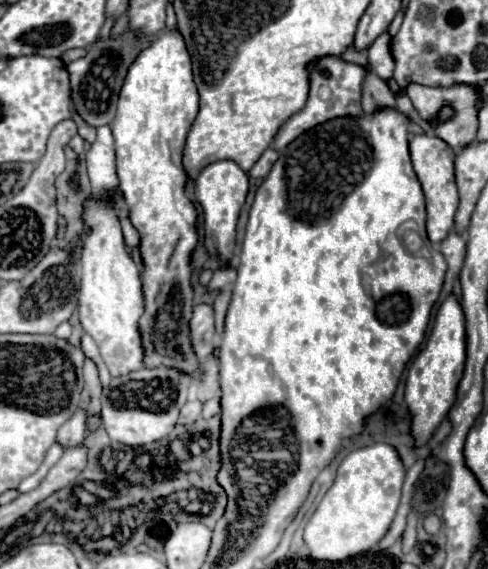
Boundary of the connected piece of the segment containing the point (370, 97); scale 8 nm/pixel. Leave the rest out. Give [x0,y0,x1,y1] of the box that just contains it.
[361,70,397,114]

